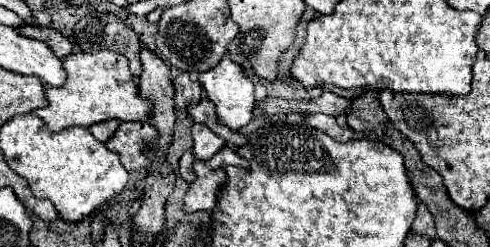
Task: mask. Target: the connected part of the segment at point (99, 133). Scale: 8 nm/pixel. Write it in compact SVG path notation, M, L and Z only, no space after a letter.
M105 120L105 122L99 122L99 124L93 124L91 128L89 128L89 132L97 138L97 140L101 140L101 142L107 142L113 134L115 134L115 130L119 128L119 124L121 124L121 120Z

